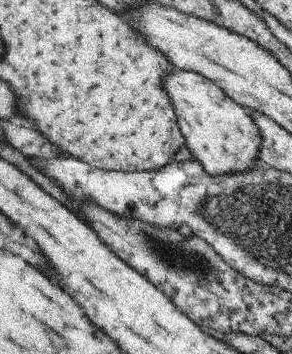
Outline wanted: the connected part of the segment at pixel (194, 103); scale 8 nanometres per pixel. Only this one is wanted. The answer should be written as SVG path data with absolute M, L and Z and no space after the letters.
M176 69L165 77L163 88L173 103L185 146L208 175L243 174L260 165L261 131L250 111L235 103L219 85L199 73Z

